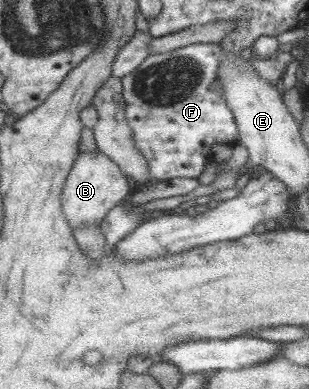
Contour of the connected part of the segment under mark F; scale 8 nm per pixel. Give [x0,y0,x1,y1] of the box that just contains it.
[120,43,236,180]

